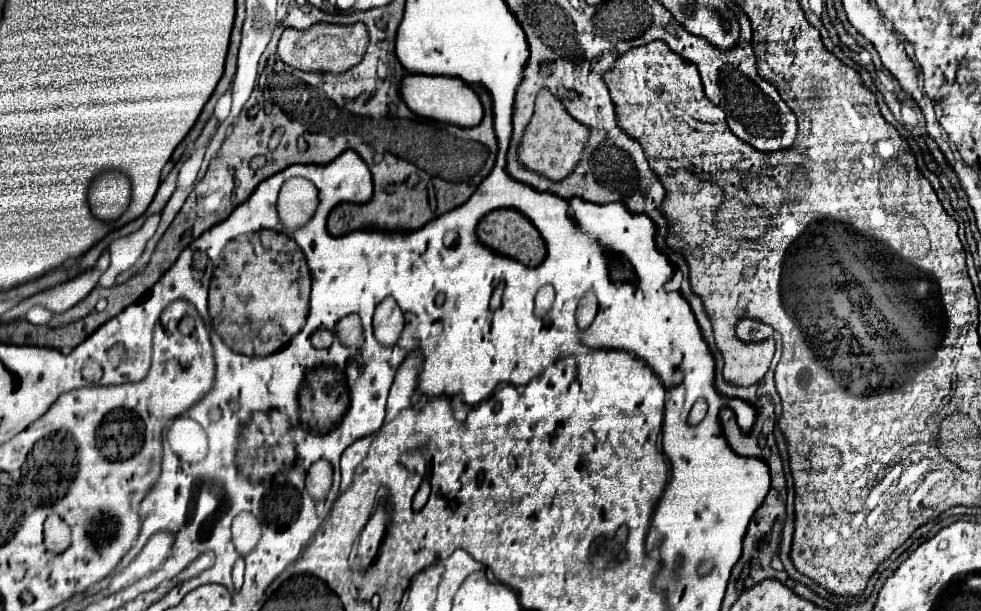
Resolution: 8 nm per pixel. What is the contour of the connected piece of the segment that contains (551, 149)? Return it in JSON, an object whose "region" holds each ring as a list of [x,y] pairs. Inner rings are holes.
{"region":[[[543,89],[537,95],[533,117],[521,137],[521,145],[517,149],[517,159],[529,171],[535,171],[551,181],[559,181],[559,179],[565,179],[575,169],[575,165],[579,162],[579,157],[587,145],[587,137],[589,137],[589,129],[583,127],[581,123],[577,123],[571,115],[567,115],[567,111],[559,103],[559,99],[555,99],[547,89]],[[563,147],[577,147],[577,157],[563,157]]]}

